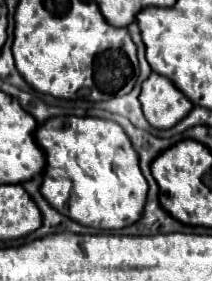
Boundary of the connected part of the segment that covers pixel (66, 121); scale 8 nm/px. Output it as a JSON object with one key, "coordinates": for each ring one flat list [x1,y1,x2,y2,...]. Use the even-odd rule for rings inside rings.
{"coordinates":[[62,116,44,122,36,130,36,140,46,152,42,194,50,202,50,206,54,206,60,214,66,214,68,218,74,218,82,226,90,226,98,230,120,230,124,226,138,222,146,204,148,182,138,166,138,154,120,124,102,118]]}

